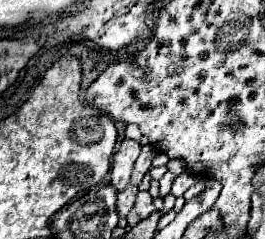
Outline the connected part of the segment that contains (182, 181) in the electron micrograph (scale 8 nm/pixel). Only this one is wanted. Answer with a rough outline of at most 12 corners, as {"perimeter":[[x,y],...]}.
{"perimeter":[[183,171],[173,181],[171,195],[181,197],[191,185],[197,175]]}

